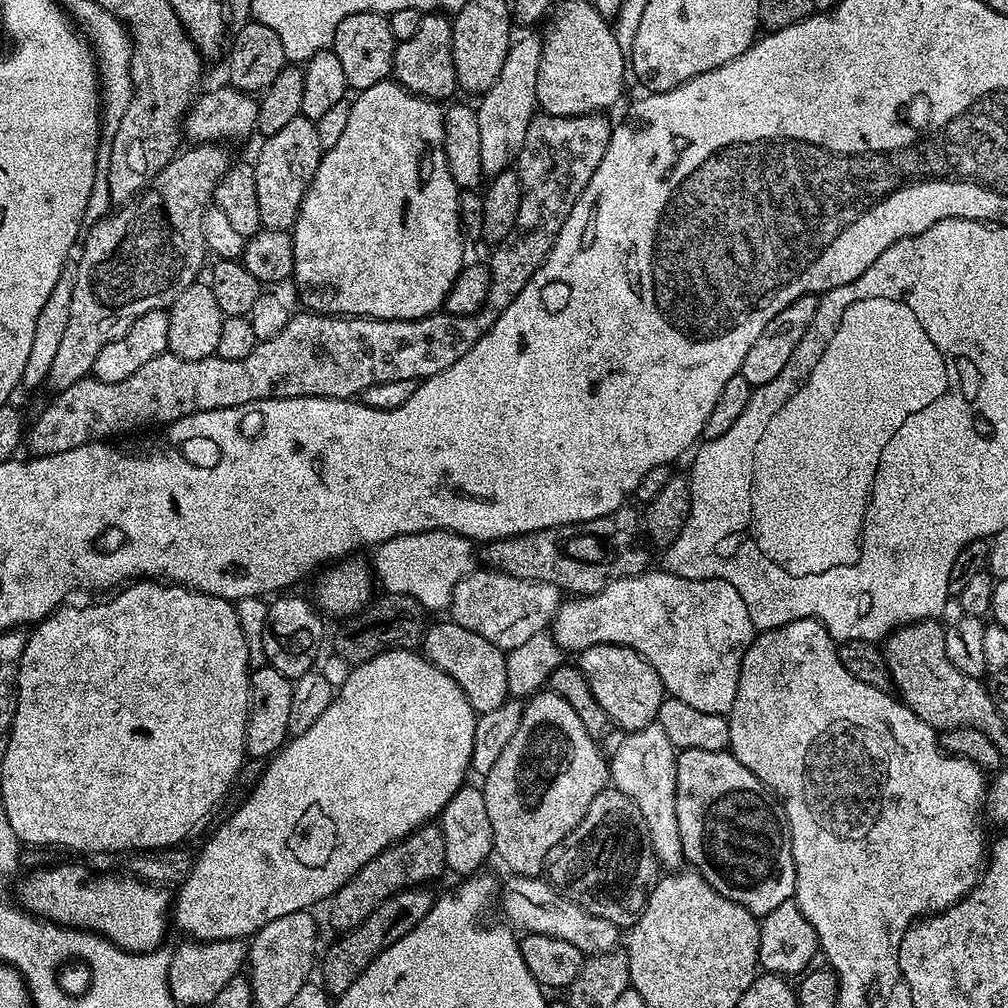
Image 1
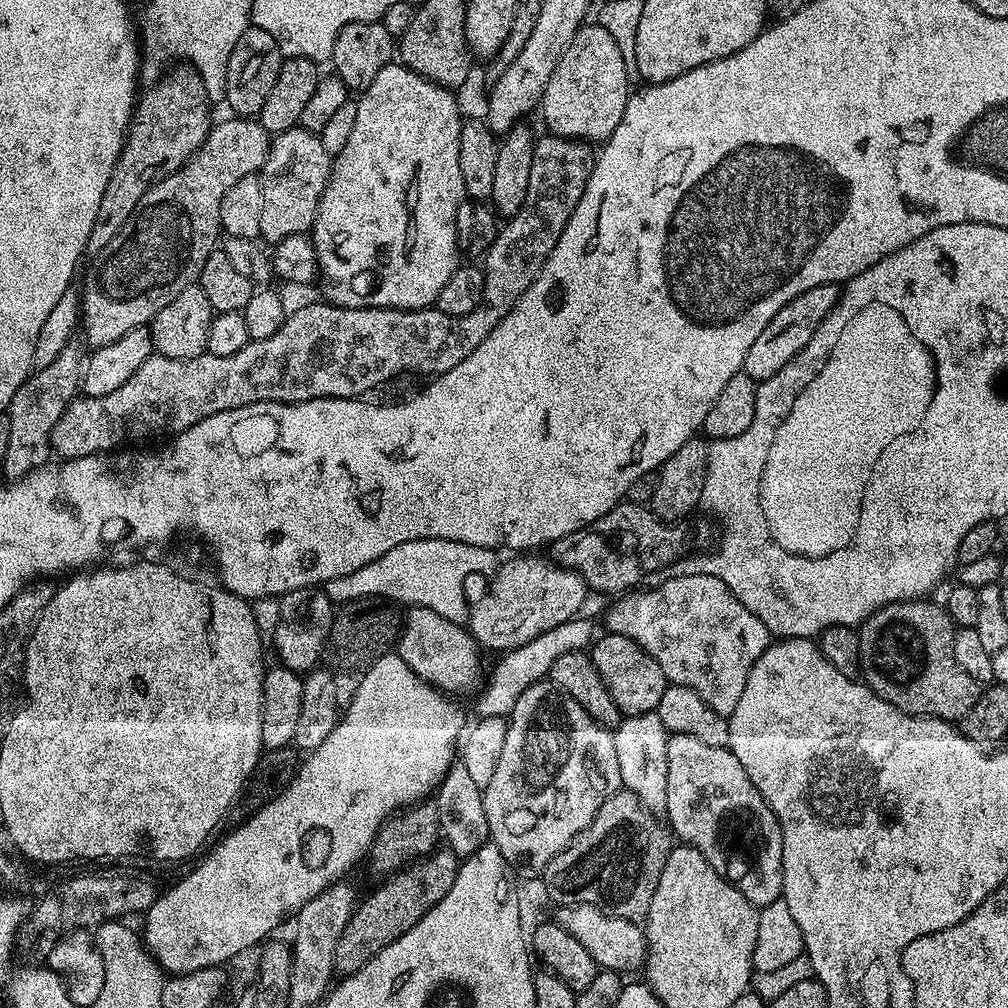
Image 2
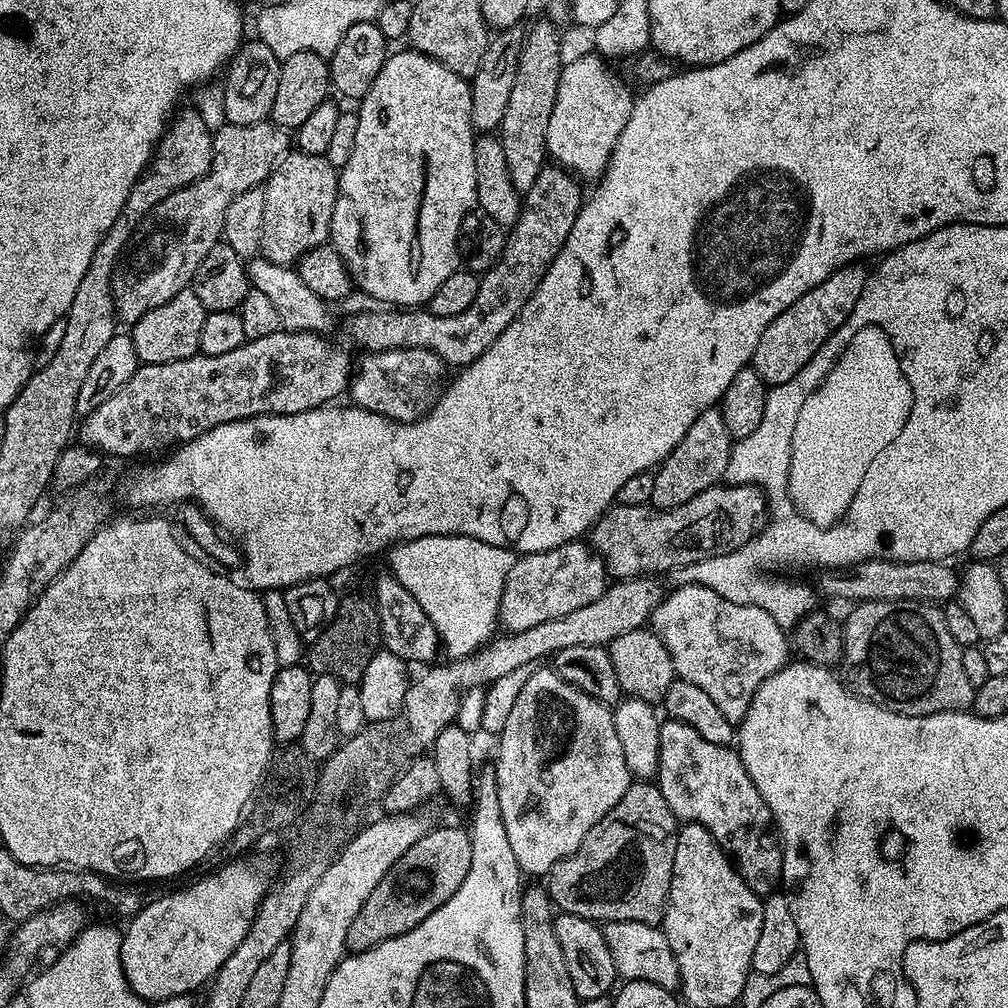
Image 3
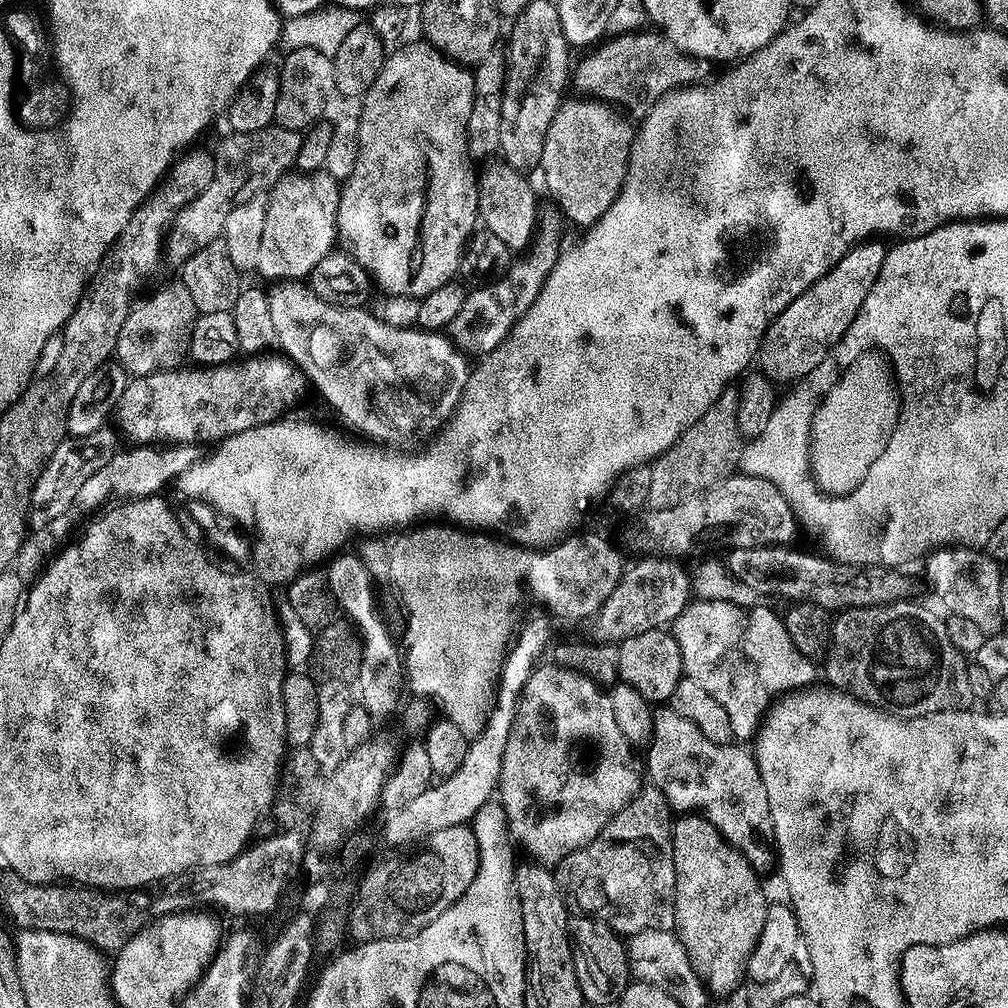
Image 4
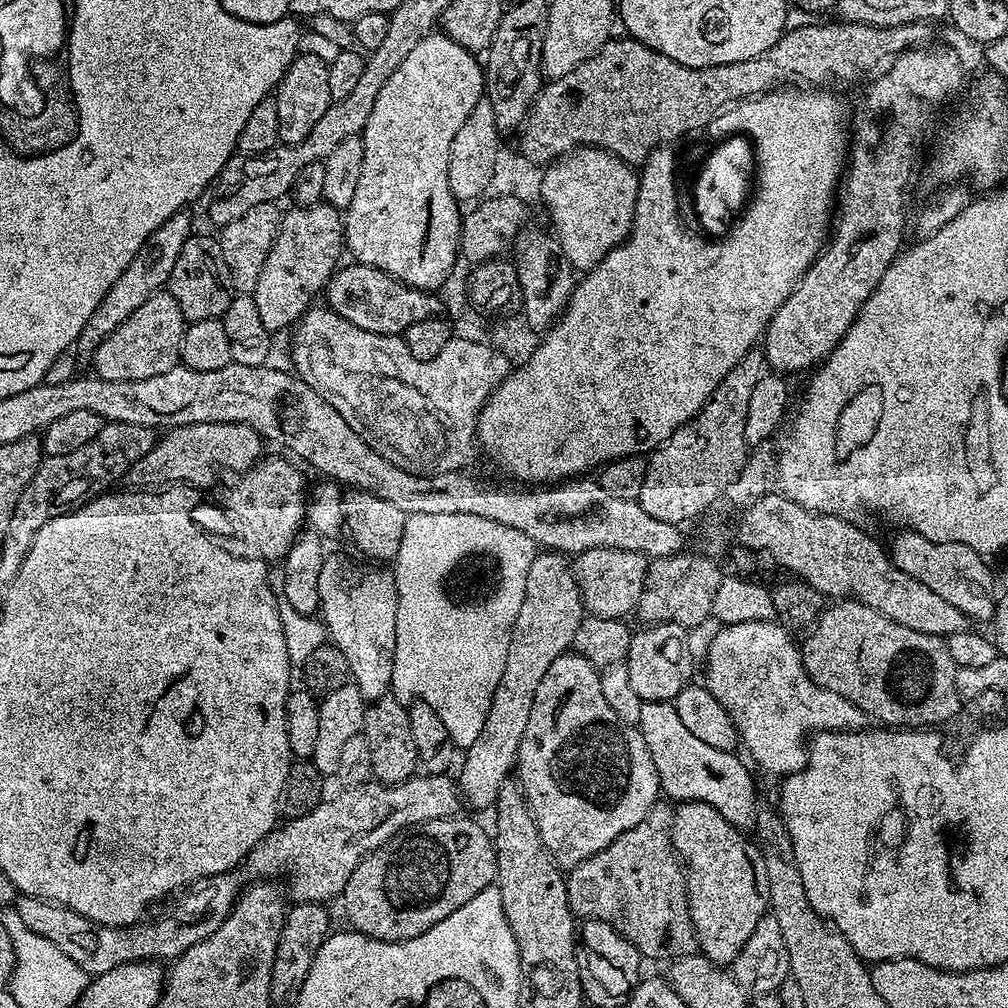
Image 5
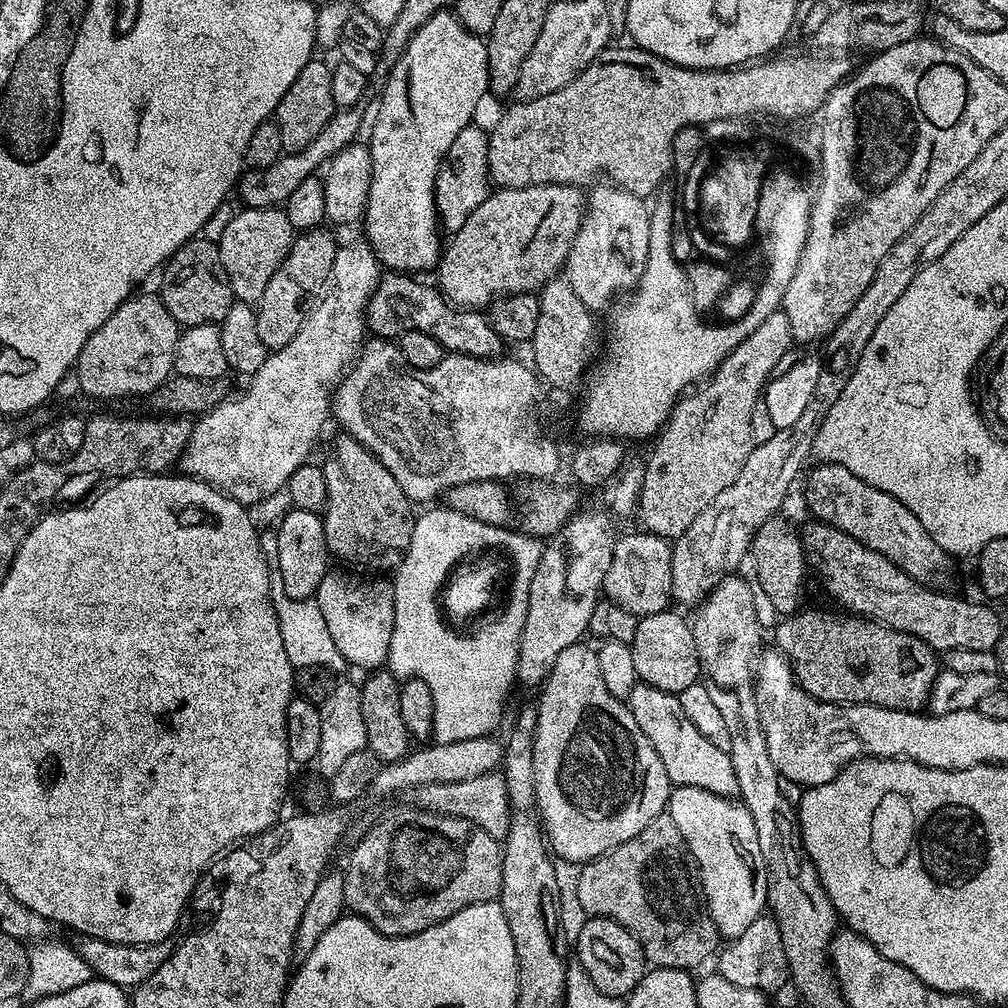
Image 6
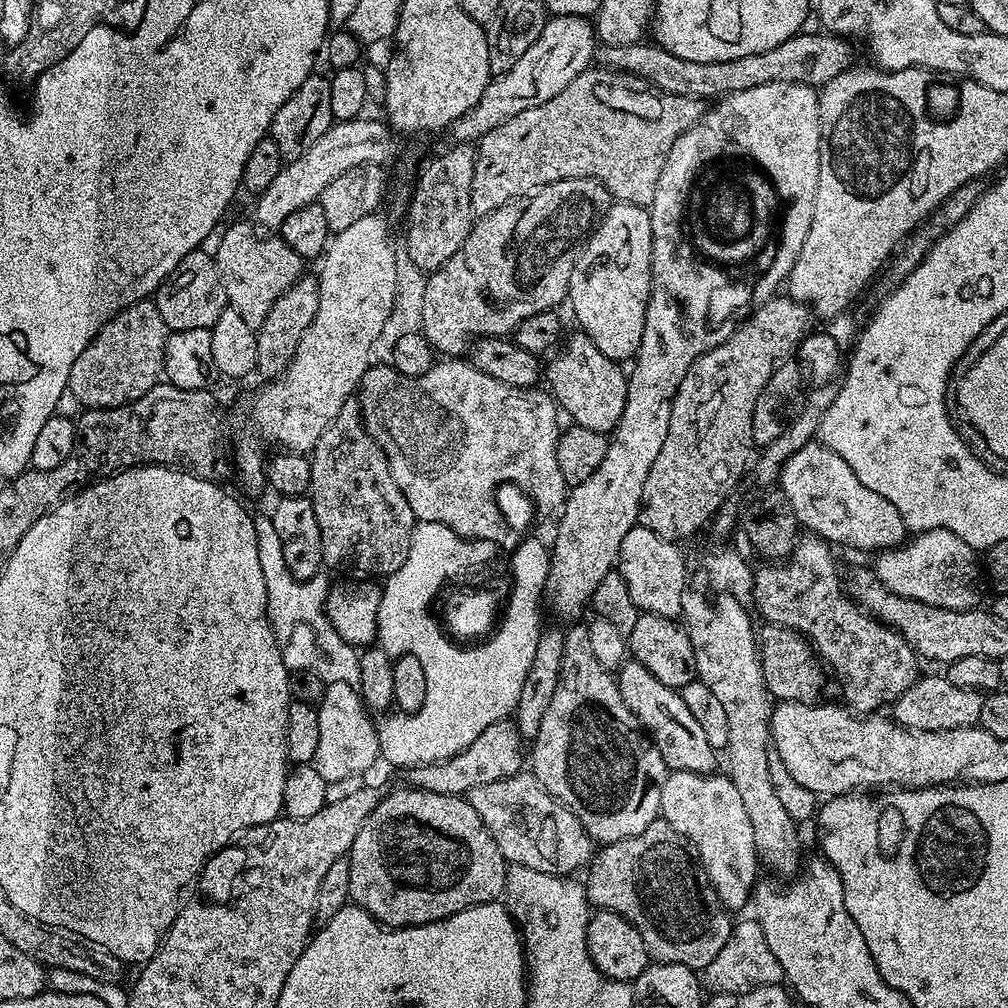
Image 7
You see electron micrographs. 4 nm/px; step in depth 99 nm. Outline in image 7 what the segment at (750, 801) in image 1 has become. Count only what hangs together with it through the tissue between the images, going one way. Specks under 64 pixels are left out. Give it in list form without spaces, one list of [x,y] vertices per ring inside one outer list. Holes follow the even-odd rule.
[[[628,658],[620,665],[616,676],[616,685],[620,688],[622,702],[638,718],[640,727],[652,738],[656,749],[662,754],[669,769],[673,772],[711,773],[716,764],[717,749],[710,746],[705,732],[698,727],[698,721],[690,715],[686,702],[682,702],[679,691],[670,686],[662,686],[642,662]]]

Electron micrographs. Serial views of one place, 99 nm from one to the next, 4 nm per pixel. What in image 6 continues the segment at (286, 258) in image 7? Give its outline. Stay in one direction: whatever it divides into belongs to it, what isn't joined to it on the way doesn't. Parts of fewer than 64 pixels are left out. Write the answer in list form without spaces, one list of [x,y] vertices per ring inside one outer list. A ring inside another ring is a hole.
[[[245,207],[243,211],[229,218],[228,225],[218,235],[218,243],[222,267],[226,270],[226,278],[230,278],[233,297],[245,304],[255,305],[262,298],[262,290],[266,290],[266,282],[274,278],[274,270],[278,270],[292,249],[294,229],[283,207]]]

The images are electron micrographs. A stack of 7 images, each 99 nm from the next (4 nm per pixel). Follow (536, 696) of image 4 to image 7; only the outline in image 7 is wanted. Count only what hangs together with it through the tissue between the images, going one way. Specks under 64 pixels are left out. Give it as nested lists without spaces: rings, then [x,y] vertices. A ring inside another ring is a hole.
[[[576,622],[569,628],[572,629],[567,629],[564,632],[562,670],[558,678],[558,686],[554,690],[554,699],[550,701],[550,707],[542,718],[542,726],[538,726],[536,739],[531,741],[530,744],[530,770],[538,778],[538,782],[542,782],[542,786],[546,791],[555,800],[565,804],[578,818],[578,822],[582,822],[582,826],[586,829],[588,835],[592,837],[593,841],[599,842],[601,845],[613,844],[622,838],[630,838],[634,834],[642,834],[642,830],[646,830],[646,826],[650,826],[650,822],[654,822],[660,816],[662,782],[666,782],[670,769],[667,762],[662,758],[662,754],[653,744],[651,736],[640,727],[638,718],[630,710],[630,706],[626,706],[626,702],[622,702],[620,688],[616,685],[616,676],[609,669],[604,668],[602,662],[598,662],[598,657],[596,657],[593,648],[590,646],[590,634],[587,627],[583,623]]]

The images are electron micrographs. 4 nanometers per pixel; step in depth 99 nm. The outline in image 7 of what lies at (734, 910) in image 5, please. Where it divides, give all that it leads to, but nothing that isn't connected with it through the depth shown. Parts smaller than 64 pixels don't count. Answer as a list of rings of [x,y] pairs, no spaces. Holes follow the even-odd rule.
[[[669,771],[666,782],[662,782],[660,816],[667,824],[674,826],[678,834],[690,841],[718,898],[725,908],[735,910],[751,901],[758,883],[754,826],[750,826],[746,805],[734,787],[734,782],[727,775],[716,775]]]

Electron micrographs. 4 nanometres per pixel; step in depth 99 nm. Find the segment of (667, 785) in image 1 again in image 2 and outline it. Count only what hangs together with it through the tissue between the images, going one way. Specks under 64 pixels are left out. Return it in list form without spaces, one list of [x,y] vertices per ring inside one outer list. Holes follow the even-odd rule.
[[[656,711],[624,716],[612,732],[614,750],[618,750],[621,785],[627,791],[638,794],[641,802],[657,814],[663,813],[666,806],[666,742],[669,735]]]

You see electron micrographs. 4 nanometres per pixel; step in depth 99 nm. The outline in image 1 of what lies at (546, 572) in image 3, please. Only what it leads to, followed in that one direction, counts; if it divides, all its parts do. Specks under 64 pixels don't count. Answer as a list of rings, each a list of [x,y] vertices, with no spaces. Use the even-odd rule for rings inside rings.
[[[499,570],[480,571],[469,572],[454,586],[450,613],[455,624],[482,634],[486,642],[505,650],[522,645],[551,625],[562,603],[561,589],[550,582],[514,578]]]

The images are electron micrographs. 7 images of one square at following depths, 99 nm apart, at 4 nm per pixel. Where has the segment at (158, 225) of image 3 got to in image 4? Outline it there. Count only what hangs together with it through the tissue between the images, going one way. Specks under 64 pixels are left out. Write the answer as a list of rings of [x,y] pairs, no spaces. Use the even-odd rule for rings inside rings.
[[[283,130],[228,134],[214,148],[216,169],[210,186],[206,186],[206,190],[202,190],[202,194],[198,194],[194,202],[190,202],[178,213],[166,233],[167,263],[169,260],[175,266],[182,266],[199,248],[221,239],[230,210],[234,210],[234,206],[246,198],[263,193],[285,174],[291,173],[303,141],[304,136],[301,133]]]

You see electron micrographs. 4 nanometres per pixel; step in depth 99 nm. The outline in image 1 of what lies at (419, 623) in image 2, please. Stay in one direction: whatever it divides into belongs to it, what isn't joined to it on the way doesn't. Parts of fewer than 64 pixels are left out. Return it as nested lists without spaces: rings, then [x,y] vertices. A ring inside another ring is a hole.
[[[454,622],[436,624],[427,629],[422,641],[423,655],[431,664],[436,664],[440,670],[450,674],[458,686],[462,686],[462,694],[477,712],[495,710],[502,702],[509,700],[507,688],[507,658],[505,649],[494,646],[494,642],[486,642],[482,634],[474,634],[474,630],[466,630],[466,626],[458,626]]]

